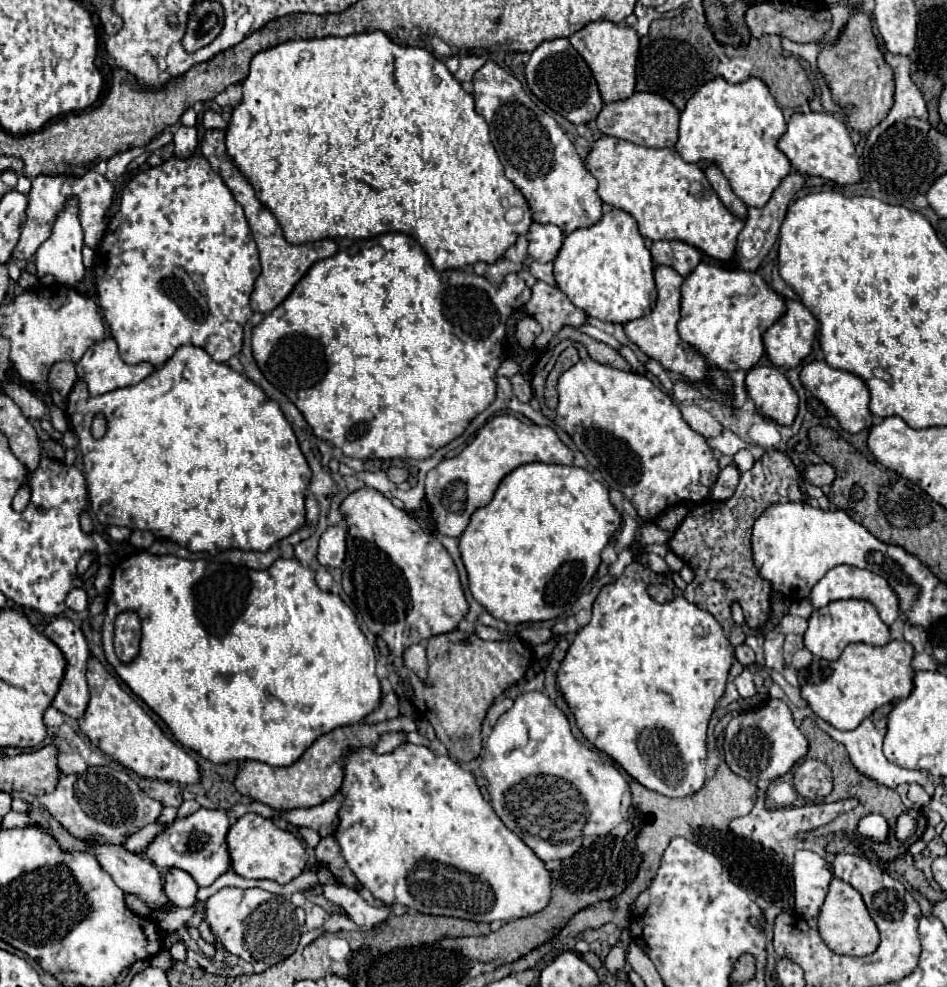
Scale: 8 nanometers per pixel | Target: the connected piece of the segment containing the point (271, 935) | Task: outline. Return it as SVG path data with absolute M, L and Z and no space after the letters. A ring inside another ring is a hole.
M221 889L205 901L203 919L209 923L215 941L229 953L243 961L269 961L271 965L295 953L303 933L305 913L287 901L283 895L263 889Z

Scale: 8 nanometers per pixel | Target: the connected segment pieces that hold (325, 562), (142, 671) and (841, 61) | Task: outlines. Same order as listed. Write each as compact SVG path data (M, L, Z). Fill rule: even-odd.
M333 525L319 539L319 563L323 567L341 567L347 553L347 527Z
M147 551L135 553L133 557L125 559L115 571L113 571L113 585L111 593L107 597L107 609L103 623L103 651L109 665L115 669L115 673L127 683L127 687L141 697L171 729L173 737L193 751L197 751L201 757L213 761L213 763L229 763L229 761L263 761L271 767L289 767L293 765L305 751L311 747L311 743L343 725L355 725L361 723L367 715L371 715L381 705L381 685L375 675L375 653L369 641L365 639L361 627L357 625L355 613L341 601L339 595L323 593L315 585L315 571L297 559L277 559L269 569L265 571L251 571L247 567L233 567L233 565L219 565L213 561L197 559L181 559L175 555L153 555ZM123 611L135 611L143 623L143 639L141 639L141 651L139 655L129 663L123 665L114 651L113 623L119 613Z
M863 11L849 17L839 43L825 47L819 53L819 69L831 87L833 101L847 111L849 123L855 131L869 131L889 115L895 95L895 71L879 49L871 27L871 17Z

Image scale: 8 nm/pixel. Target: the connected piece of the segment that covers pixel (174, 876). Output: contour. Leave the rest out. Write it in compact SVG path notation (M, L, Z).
M171 869L165 875L165 893L177 907L189 907L189 903L195 901L197 889L199 887L193 877L181 869Z

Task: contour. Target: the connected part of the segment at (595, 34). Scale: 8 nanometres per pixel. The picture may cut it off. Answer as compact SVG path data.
M595 21L583 27L581 31L573 33L569 41L589 65L605 103L629 99L635 93L635 65L639 51L639 37L635 29L627 25L615 25L609 21Z

